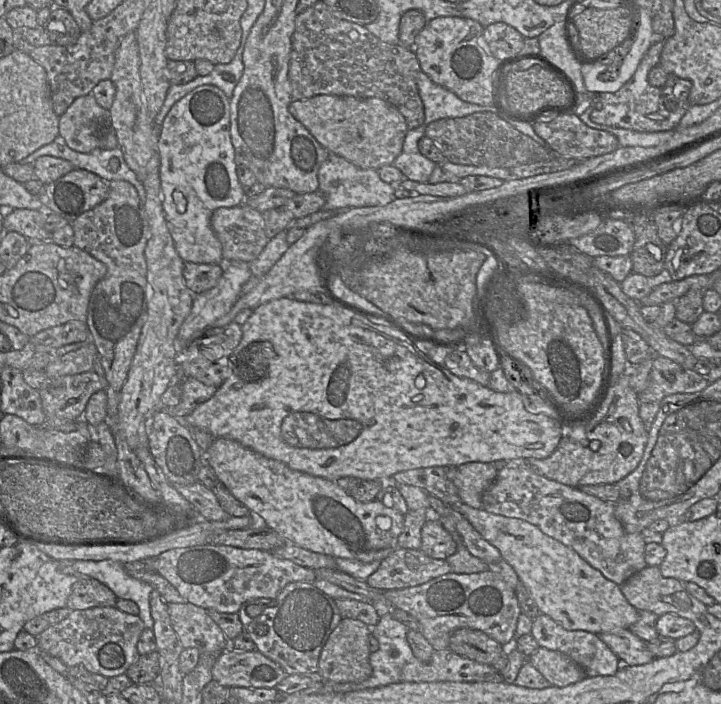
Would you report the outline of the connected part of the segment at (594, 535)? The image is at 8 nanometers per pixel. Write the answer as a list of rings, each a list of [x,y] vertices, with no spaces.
[[[529,465],[504,468],[498,471],[496,480],[482,496],[482,509],[485,511],[509,518],[518,518],[537,526],[546,535],[572,548],[607,579],[621,586],[634,574],[647,567],[645,560],[646,542],[643,533],[625,531],[615,516],[614,506],[615,503],[603,501],[583,492],[580,488],[568,486],[539,475]]]

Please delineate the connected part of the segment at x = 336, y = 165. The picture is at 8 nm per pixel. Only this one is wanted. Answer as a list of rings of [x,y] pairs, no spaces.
[[[332,152],[329,153],[328,158],[319,168],[318,181],[318,190],[325,197],[325,204],[321,210],[384,206],[399,199],[395,195],[393,185],[384,182],[377,170],[359,168],[345,158]]]

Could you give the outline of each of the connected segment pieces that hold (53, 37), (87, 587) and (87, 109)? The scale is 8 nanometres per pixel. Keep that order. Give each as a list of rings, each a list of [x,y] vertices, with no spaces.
[[[53,7],[44,29],[51,44],[70,46],[76,43],[82,33],[72,15],[62,7]]]
[[[80,576],[72,586],[66,607],[85,610],[94,607],[114,607],[117,597],[104,584],[89,576]]]
[[[92,93],[76,98],[59,118],[59,135],[72,150],[80,153],[103,149],[105,136],[110,131],[112,131],[112,123],[109,110],[101,107]]]

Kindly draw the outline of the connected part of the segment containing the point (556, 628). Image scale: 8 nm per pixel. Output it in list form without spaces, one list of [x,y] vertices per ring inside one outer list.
[[[540,613],[532,624],[531,635],[543,648],[561,652],[580,665],[587,677],[615,674],[622,663],[597,634],[583,630],[566,630],[549,616]]]

